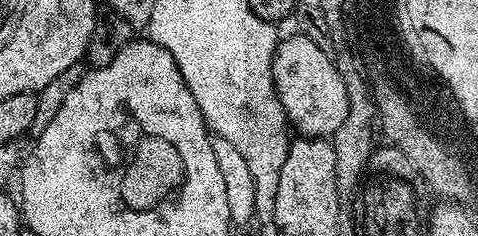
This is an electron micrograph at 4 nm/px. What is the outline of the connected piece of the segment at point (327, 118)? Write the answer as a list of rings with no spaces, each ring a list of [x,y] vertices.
[[[293,33],[290,39],[282,38],[278,42],[277,51],[273,55],[273,84],[285,110],[288,126],[294,132],[305,137],[331,137],[339,129],[339,125],[343,125],[343,117],[347,117],[349,100],[347,89],[343,89],[343,77],[339,77],[334,56],[319,49],[306,35]]]

